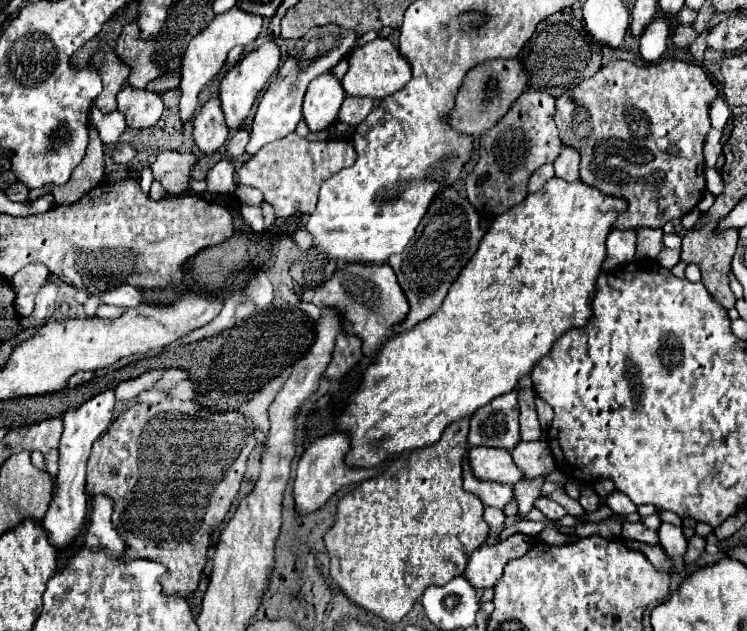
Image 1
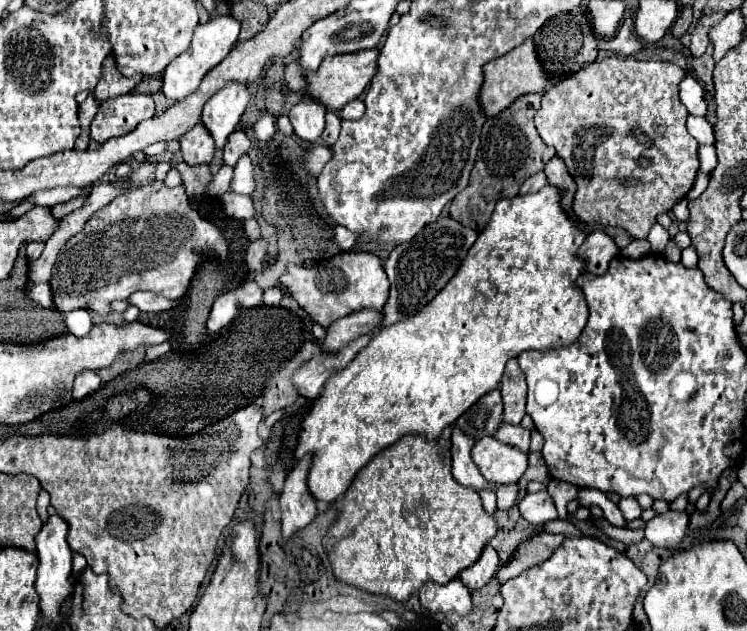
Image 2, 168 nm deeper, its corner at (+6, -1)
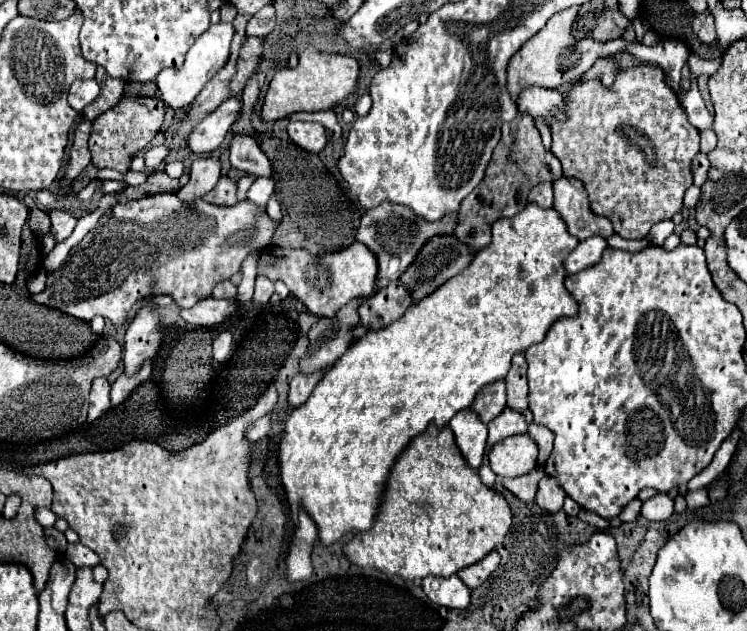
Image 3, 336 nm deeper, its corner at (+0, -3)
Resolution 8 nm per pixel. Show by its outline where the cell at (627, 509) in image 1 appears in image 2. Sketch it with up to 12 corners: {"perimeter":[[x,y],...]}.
{"perimeter":[[620,499],[618,509],[626,521],[642,513],[636,499]]}

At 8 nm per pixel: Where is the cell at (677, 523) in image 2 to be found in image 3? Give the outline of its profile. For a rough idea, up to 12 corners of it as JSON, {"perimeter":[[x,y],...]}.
{"perimeter":[[706,487],[688,493],[688,507],[708,505]]}

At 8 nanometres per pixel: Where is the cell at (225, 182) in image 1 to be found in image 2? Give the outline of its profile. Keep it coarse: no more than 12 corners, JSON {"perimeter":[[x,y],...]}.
{"perimeter":[[228,81],[202,111],[222,150],[250,101],[248,87]]}

